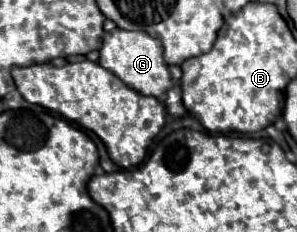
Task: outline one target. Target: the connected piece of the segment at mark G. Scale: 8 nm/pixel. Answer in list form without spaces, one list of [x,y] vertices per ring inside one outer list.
[[[113,29],[105,33],[103,45],[99,49],[99,65],[115,73],[125,85],[131,89],[151,95],[151,97],[161,97],[167,93],[173,83],[169,75],[169,67],[163,61],[163,45],[159,39],[143,33],[143,31],[125,31],[125,29]]]

